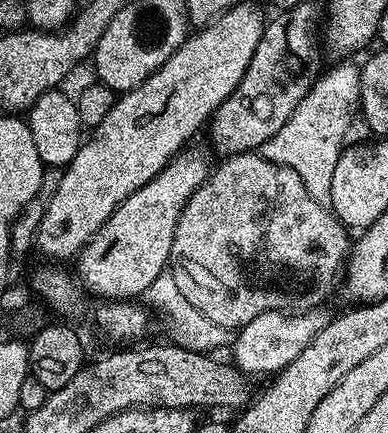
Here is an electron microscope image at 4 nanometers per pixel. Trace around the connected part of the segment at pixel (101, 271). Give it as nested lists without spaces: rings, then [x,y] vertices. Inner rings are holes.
[[[190,149],[175,154],[151,182],[121,202],[78,255],[77,277],[93,297],[94,294],[98,297],[96,299],[137,299],[145,295],[152,280],[159,278],[167,269],[180,212],[198,186],[206,183],[212,169],[212,162],[200,151]]]

